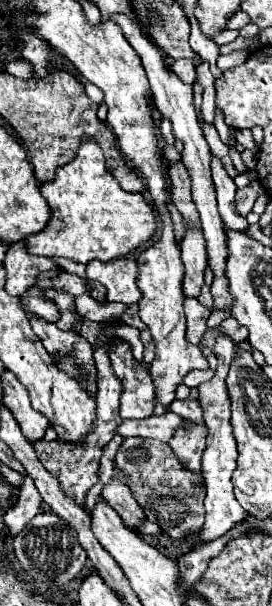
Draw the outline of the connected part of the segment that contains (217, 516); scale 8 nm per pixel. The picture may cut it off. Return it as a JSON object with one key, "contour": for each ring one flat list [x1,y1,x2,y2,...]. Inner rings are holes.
{"contour":[[218,336,216,340,216,358,218,358,218,368,212,380,204,382,198,386,200,392,200,406,204,410,204,422,208,426,208,448,204,450,202,456,202,476,206,482,206,522,204,528,200,532,200,540,214,540,222,534,226,534,234,524,242,522,248,514,244,512,244,508,238,504,236,496,234,496,234,484,232,484,232,474,236,470,236,440,232,436,232,428,230,428,230,400,228,400,228,392,226,392,226,374,230,368,230,360,234,356,234,342,228,336]]}

